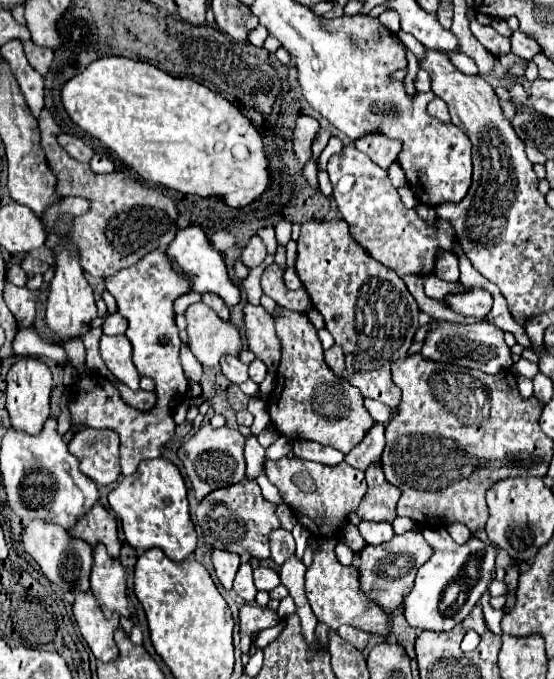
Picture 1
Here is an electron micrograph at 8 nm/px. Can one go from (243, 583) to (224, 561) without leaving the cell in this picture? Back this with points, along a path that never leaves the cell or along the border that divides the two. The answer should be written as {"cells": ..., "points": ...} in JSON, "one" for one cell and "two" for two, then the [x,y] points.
{"cells":"two","points":[[232,589],[234,578],[236,577],[237,571],[239,570],[241,561],[243,559]]}

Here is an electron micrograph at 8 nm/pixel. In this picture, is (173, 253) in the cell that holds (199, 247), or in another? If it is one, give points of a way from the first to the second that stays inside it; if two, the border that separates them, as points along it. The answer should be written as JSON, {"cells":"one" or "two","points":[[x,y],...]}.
{"cells":"one","points":[[186,255]]}

